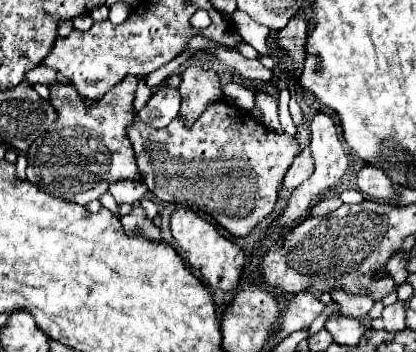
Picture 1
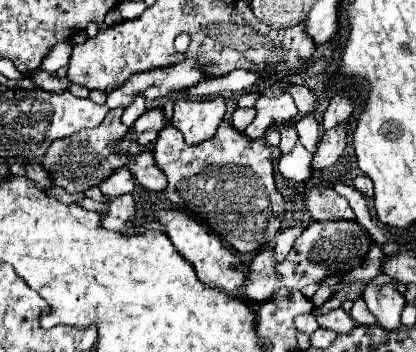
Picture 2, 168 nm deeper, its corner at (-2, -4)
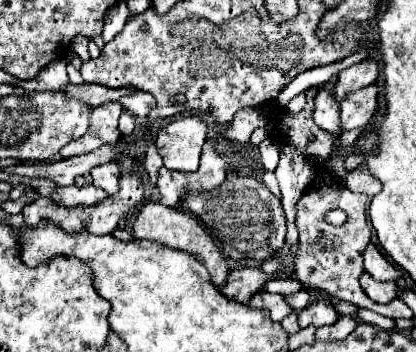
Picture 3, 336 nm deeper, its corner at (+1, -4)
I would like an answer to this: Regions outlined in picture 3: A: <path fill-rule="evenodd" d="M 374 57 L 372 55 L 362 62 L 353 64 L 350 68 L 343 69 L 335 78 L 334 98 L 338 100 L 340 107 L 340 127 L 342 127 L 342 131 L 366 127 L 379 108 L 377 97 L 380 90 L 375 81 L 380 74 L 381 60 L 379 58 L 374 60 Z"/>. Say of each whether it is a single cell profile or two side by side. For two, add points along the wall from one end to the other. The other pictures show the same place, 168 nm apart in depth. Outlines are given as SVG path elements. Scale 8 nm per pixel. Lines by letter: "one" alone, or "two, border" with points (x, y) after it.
A: two, border (375, 84), (372, 83), (358, 90), (351, 91), (338, 101)

